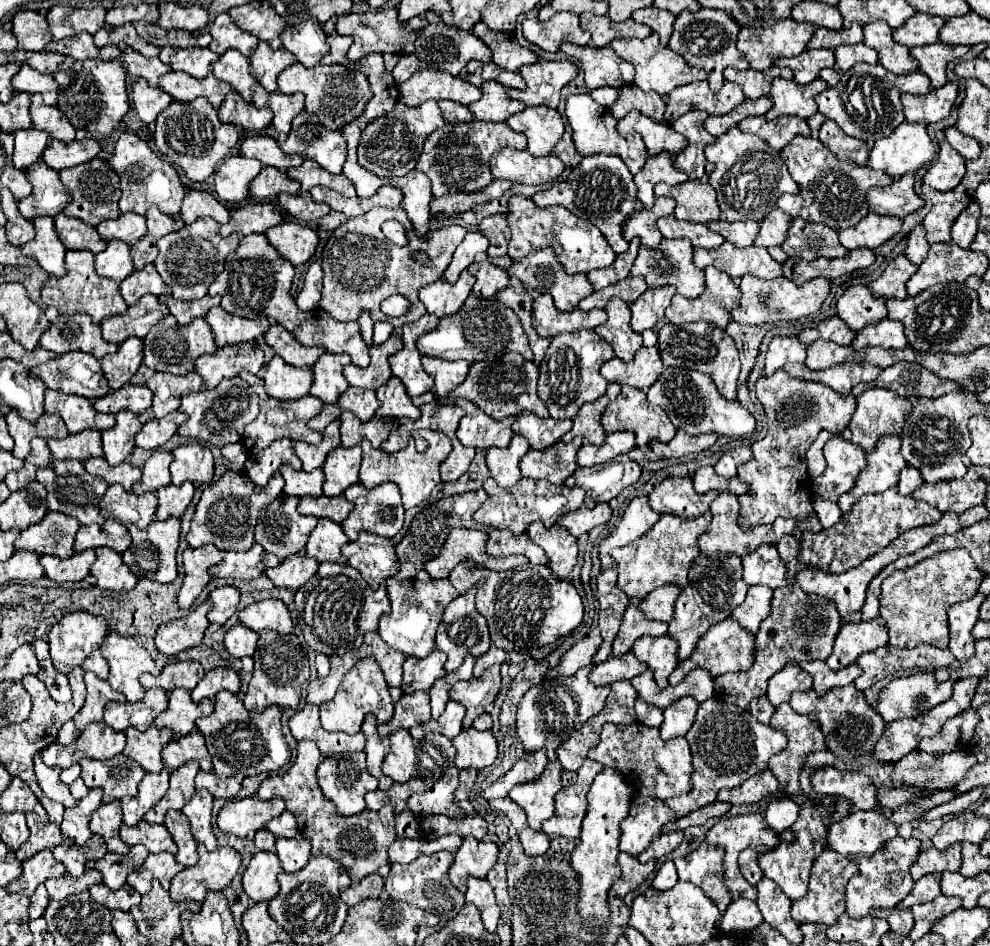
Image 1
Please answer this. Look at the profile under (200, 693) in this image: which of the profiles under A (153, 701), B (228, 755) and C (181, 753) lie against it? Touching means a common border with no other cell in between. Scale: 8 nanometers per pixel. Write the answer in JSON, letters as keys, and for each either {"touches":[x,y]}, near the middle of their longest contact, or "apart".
{"A":"apart","B":{"touches":[223,690]},"C":"apart"}

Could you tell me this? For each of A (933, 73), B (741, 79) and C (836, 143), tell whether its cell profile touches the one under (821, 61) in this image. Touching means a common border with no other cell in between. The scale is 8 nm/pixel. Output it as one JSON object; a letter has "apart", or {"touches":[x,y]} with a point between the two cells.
{"A":"apart","B":{"touches":[787,67]},"C":"apart"}

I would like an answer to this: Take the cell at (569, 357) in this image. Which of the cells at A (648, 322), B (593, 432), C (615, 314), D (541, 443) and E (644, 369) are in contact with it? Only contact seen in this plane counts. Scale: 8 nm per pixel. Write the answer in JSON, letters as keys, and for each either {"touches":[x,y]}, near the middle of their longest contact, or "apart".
{"A":"apart","B":{"touches":[591,402]},"C":{"touches":[605,340]},"D":{"touches":[559,419]},"E":{"touches":[600,369]}}

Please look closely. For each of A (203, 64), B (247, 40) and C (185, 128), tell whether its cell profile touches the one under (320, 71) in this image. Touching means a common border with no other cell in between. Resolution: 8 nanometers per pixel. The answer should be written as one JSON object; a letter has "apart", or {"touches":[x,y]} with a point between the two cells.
{"A":"apart","B":"apart","C":"apart"}

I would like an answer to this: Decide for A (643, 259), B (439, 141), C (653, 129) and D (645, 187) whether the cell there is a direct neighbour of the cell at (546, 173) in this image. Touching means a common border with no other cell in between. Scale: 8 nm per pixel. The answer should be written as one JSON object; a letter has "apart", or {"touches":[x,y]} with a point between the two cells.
{"A":"apart","B":{"touches":[497,152]},"C":"apart","D":"apart"}

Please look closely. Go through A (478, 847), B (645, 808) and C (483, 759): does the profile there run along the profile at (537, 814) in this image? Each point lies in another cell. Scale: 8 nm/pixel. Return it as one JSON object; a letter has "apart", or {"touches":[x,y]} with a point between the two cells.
{"A":"apart","B":"apart","C":"apart"}

